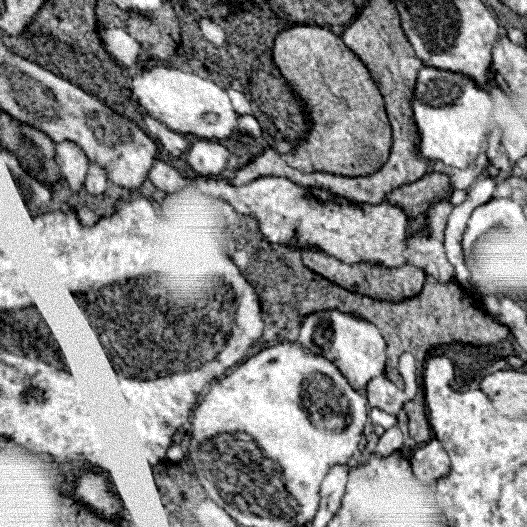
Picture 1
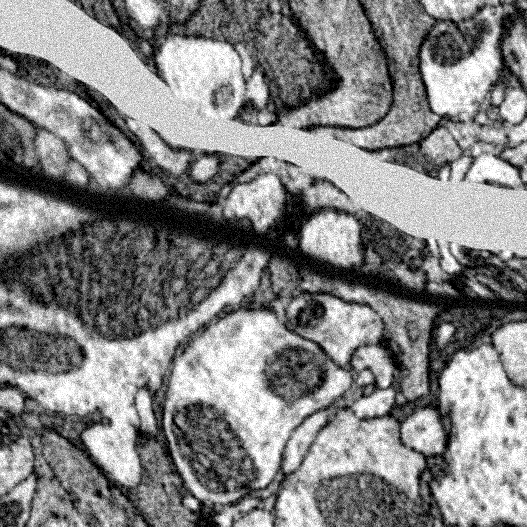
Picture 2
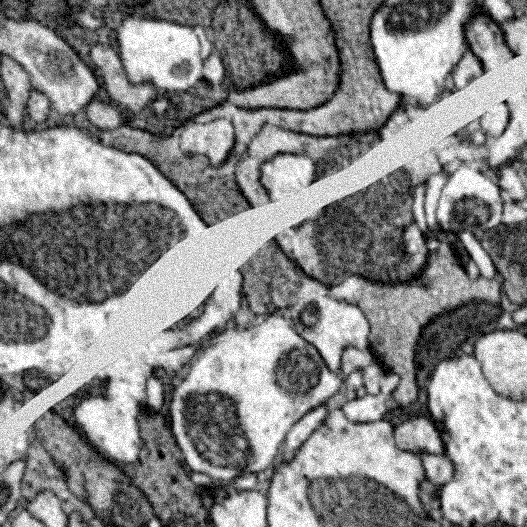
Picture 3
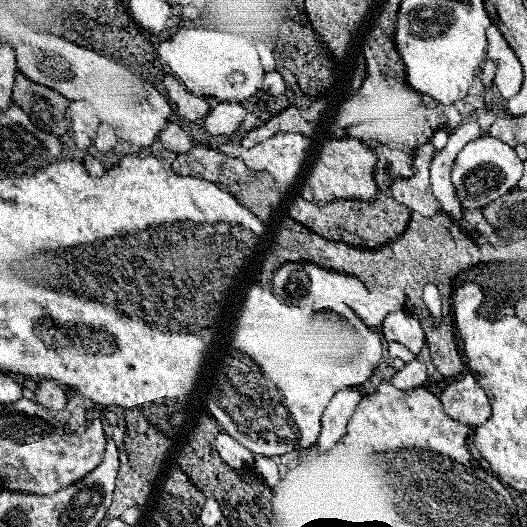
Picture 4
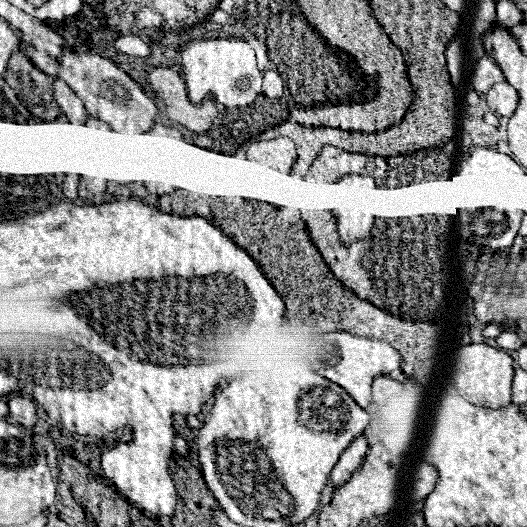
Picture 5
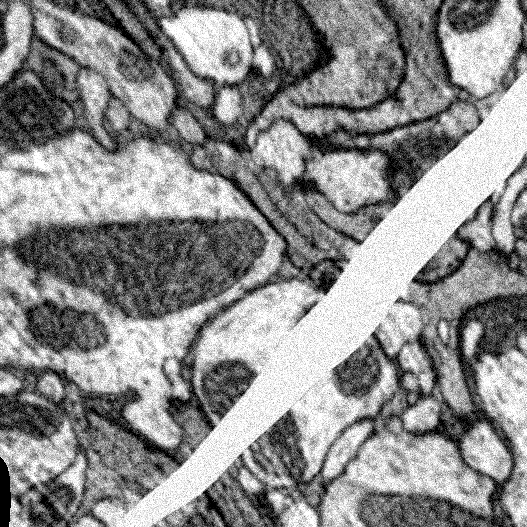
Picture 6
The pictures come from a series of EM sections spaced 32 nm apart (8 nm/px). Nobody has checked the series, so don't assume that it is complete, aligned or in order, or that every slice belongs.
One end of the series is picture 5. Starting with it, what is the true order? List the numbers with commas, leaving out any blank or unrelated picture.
5, 3, 2, 6, 4, 1

